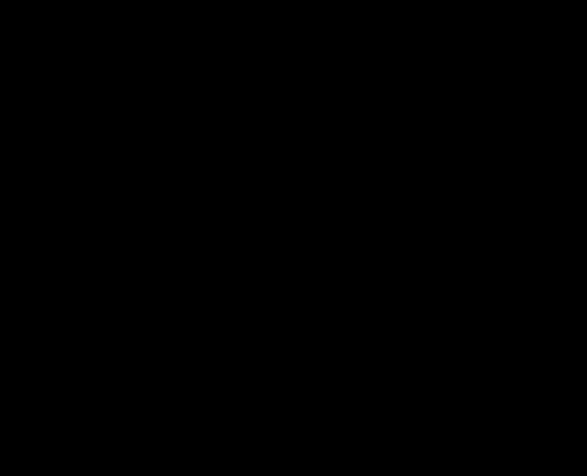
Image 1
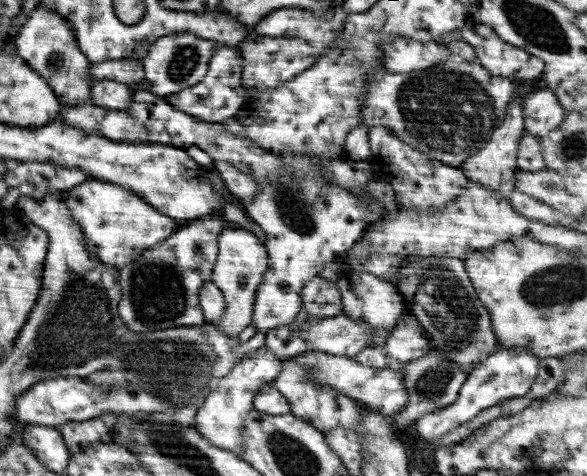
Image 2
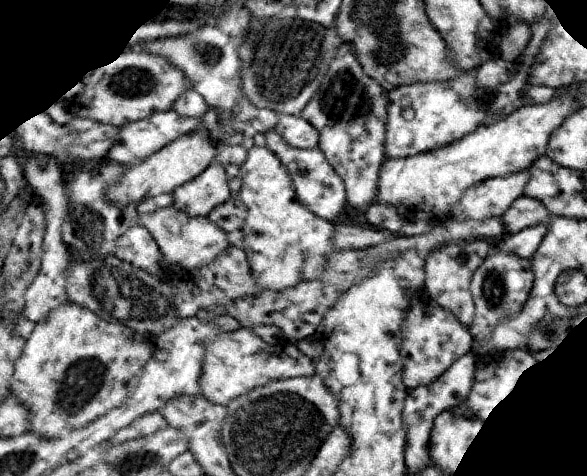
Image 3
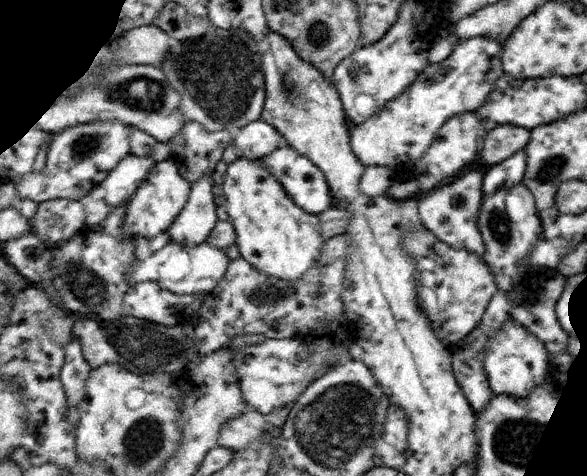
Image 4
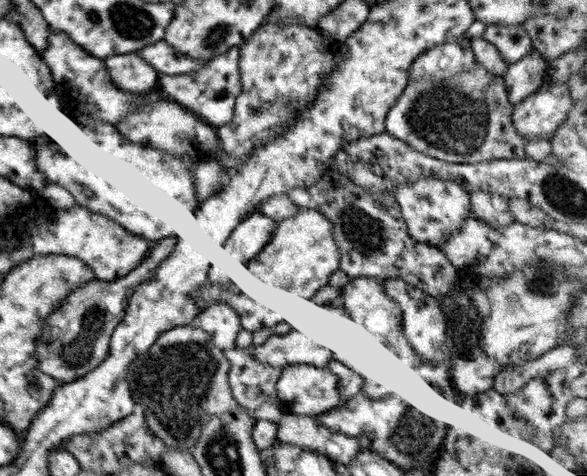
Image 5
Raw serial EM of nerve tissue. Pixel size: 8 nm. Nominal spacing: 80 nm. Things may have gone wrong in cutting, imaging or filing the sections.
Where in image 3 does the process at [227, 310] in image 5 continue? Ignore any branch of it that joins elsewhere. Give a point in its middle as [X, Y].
[298, 132]

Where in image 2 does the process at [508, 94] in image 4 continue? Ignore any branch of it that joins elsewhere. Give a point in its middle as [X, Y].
[47, 44]

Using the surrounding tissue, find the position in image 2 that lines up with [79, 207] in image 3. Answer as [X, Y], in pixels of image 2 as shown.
[422, 412]

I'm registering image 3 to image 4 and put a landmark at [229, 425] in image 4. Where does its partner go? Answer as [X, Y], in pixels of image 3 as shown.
[170, 393]

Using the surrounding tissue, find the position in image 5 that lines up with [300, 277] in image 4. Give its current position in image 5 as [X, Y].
[332, 206]

